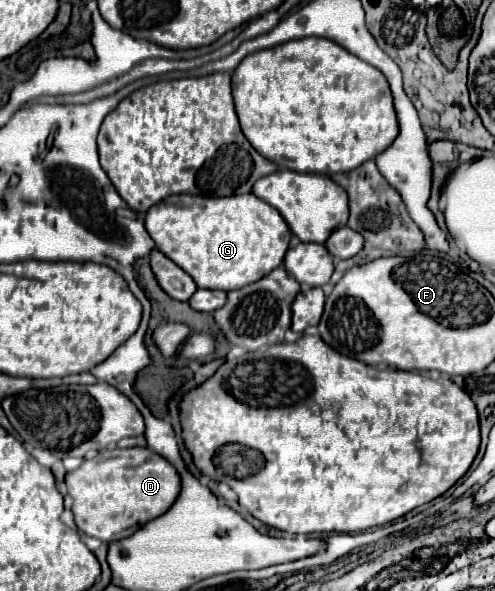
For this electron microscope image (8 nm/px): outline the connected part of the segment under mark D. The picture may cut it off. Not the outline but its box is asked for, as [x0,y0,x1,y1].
[66,447,180,543]

